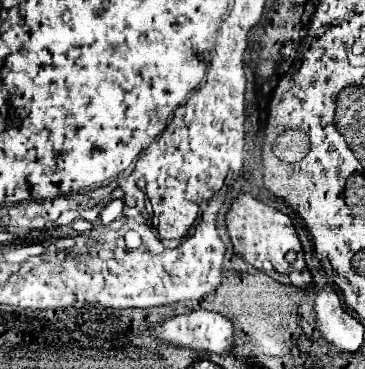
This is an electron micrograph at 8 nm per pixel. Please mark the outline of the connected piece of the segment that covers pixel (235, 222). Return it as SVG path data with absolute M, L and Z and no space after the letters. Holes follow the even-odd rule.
M240 193L226 213L226 229L228 229L228 235L230 235L230 241L232 241L236 255L240 255L246 263L250 263L252 267L256 267L268 275L272 275L272 267L276 267L276 271L280 275L286 275L288 281L296 287L310 285L310 273L308 273L306 263L304 263L302 245L300 245L298 233L292 225L292 219L288 215L276 211L274 207L270 207L258 199L254 199L250 193ZM288 251L298 253L298 259L294 263L288 263L284 259L284 255Z

